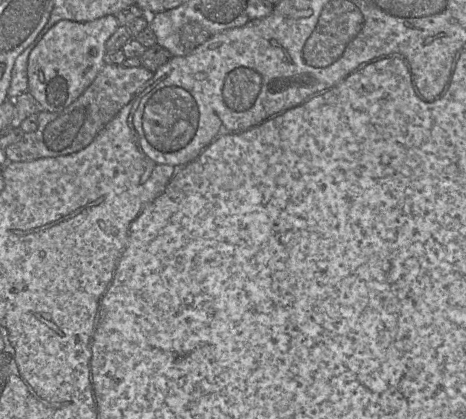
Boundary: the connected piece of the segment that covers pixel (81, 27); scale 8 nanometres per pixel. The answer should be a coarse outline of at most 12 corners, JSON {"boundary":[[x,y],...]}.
{"boundary":[[115,15],[60,20],[28,57],[43,111],[71,105],[105,65]]}

